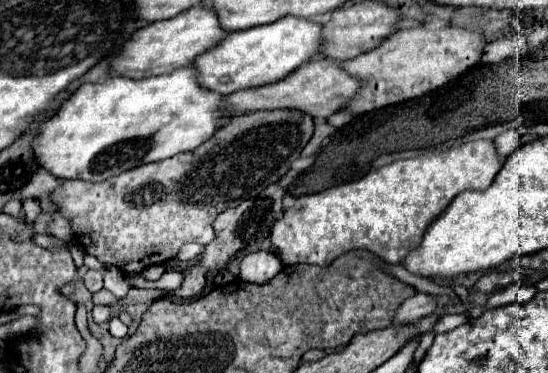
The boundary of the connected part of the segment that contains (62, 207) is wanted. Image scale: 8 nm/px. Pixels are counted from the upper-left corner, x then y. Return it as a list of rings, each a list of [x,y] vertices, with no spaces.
[[[297,109],[251,111],[245,115],[235,115],[215,133],[215,137],[207,139],[203,145],[199,145],[199,149],[191,153],[179,153],[175,157],[169,157],[167,161],[147,163],[101,183],[89,183],[83,179],[63,181],[61,187],[53,193],[53,201],[57,203],[59,211],[71,221],[75,235],[79,235],[89,255],[97,257],[101,263],[119,267],[123,273],[139,273],[143,271],[143,267],[173,259],[183,243],[211,243],[215,237],[211,227],[215,217],[223,209],[257,197],[267,185],[277,183],[311,139],[313,125],[313,117]]]

